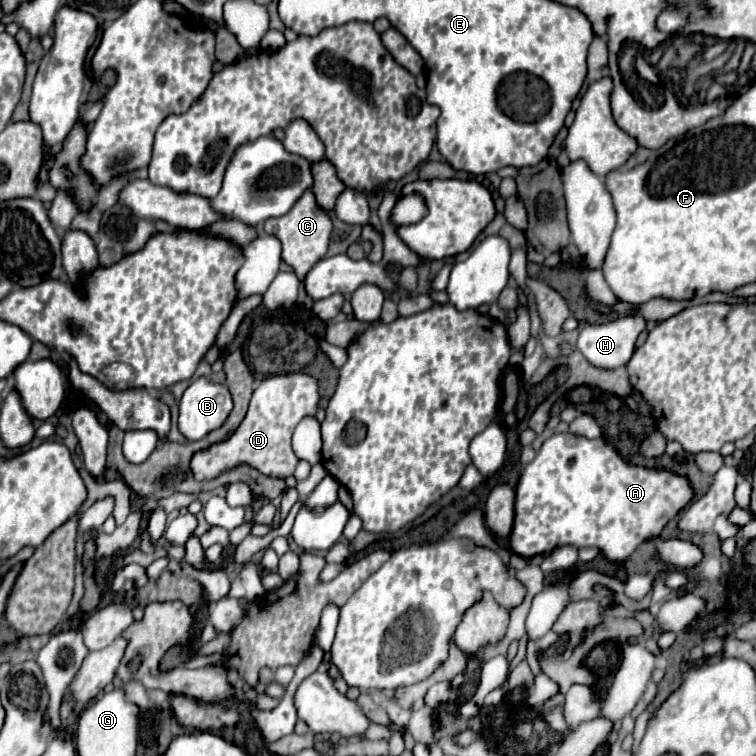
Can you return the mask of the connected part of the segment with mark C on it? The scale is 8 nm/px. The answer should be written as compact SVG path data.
M306 190L288 214L278 216L278 218L268 218L264 222L264 232L270 234L270 236L276 236L282 242L282 260L288 266L292 266L296 276L302 280L306 276L308 268L312 268L312 264L316 264L320 258L326 256L330 236L332 236L332 220L316 204L314 194L310 190Z

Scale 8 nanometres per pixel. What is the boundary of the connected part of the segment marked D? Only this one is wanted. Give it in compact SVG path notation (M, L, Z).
M278 374L268 376L254 390L248 412L230 438L210 444L204 450L196 450L190 460L190 470L196 480L214 480L220 474L248 464L268 478L288 478L294 474L298 456L294 454L290 440L298 422L306 416L316 416L318 410L318 380L304 374Z

